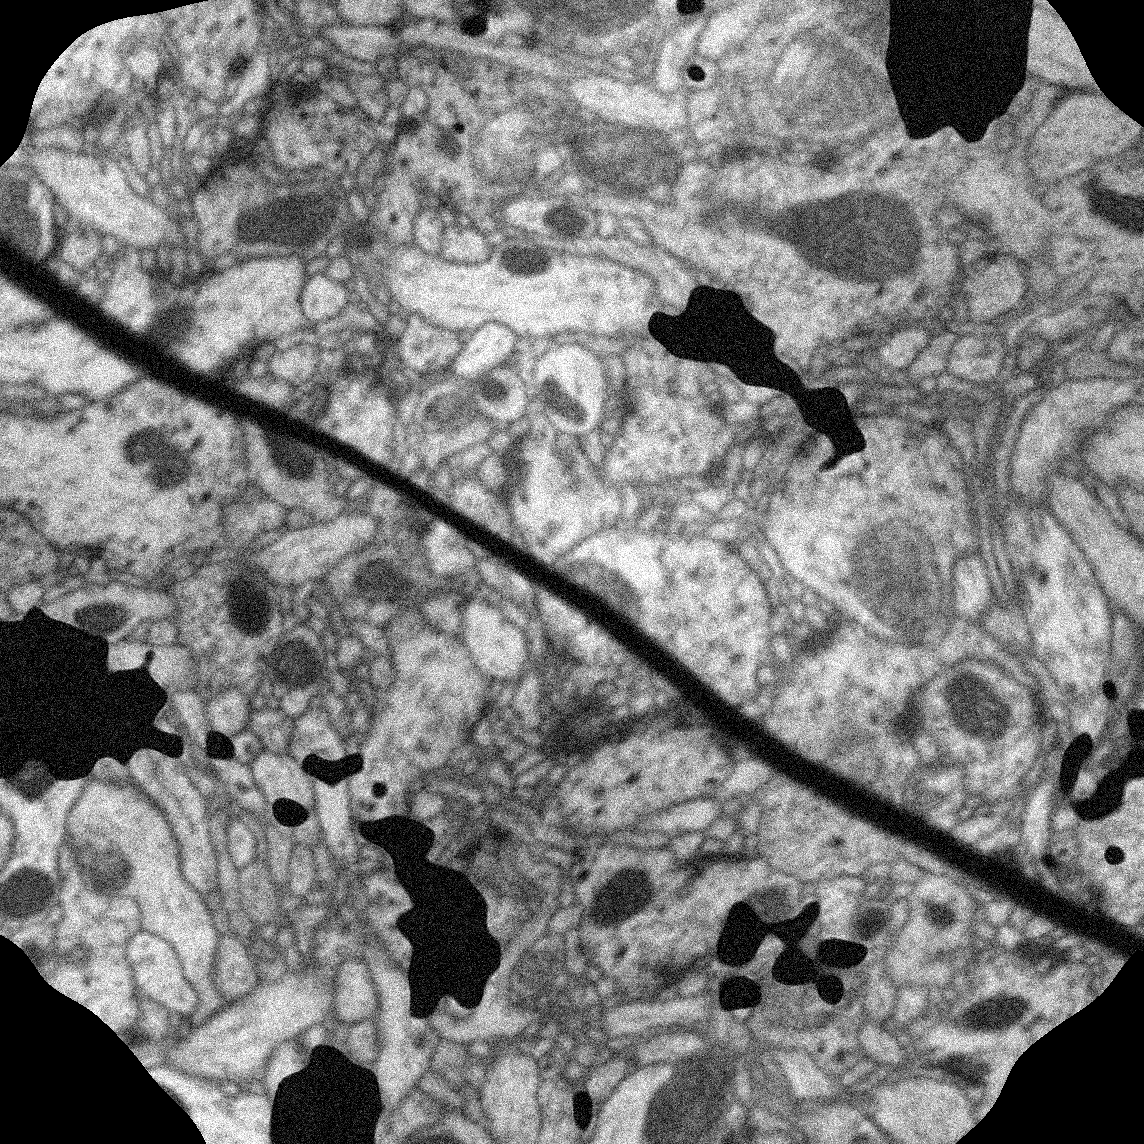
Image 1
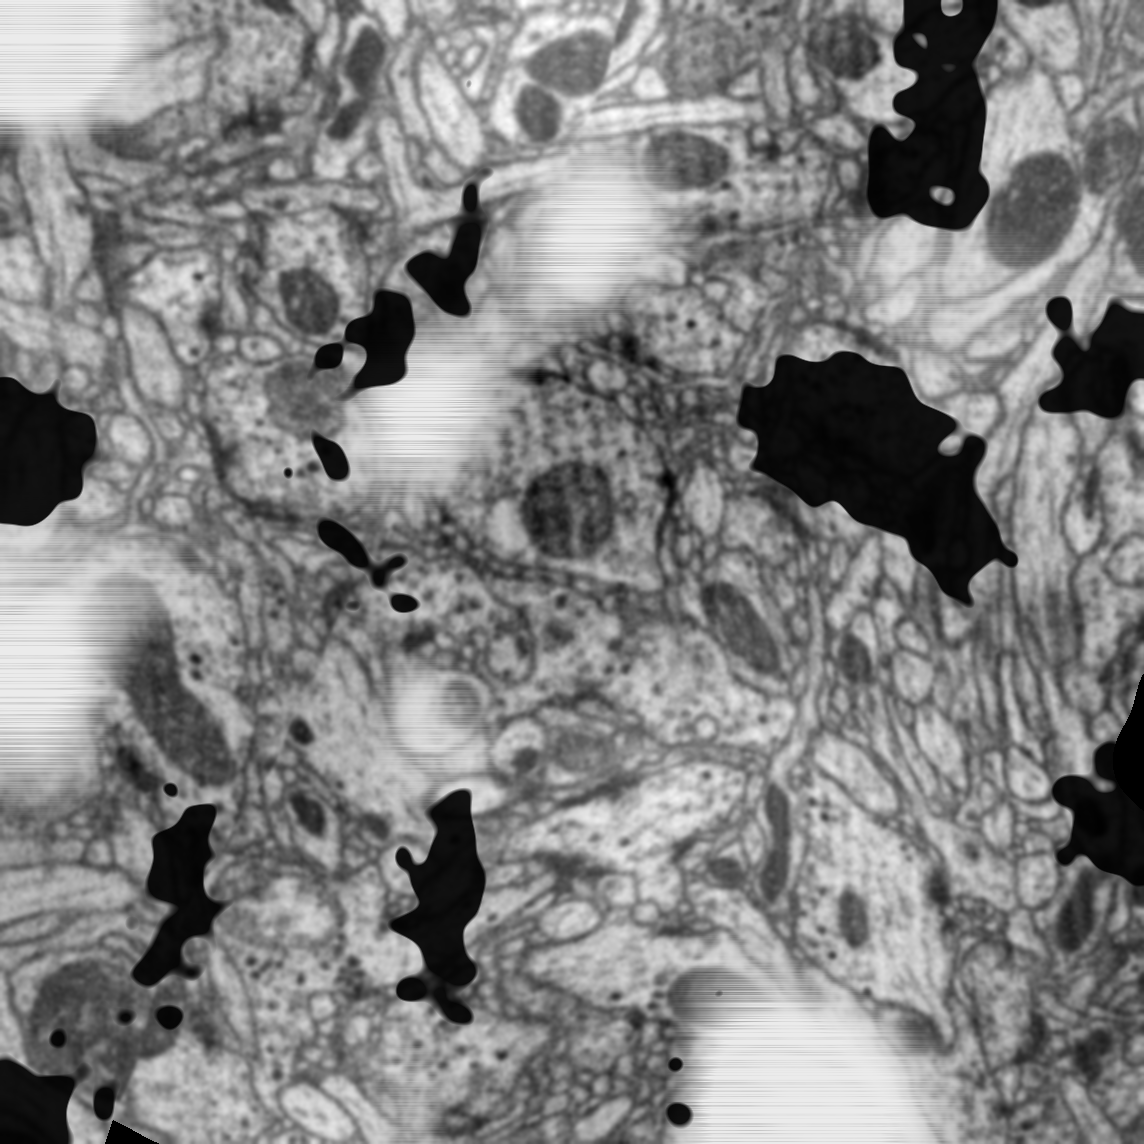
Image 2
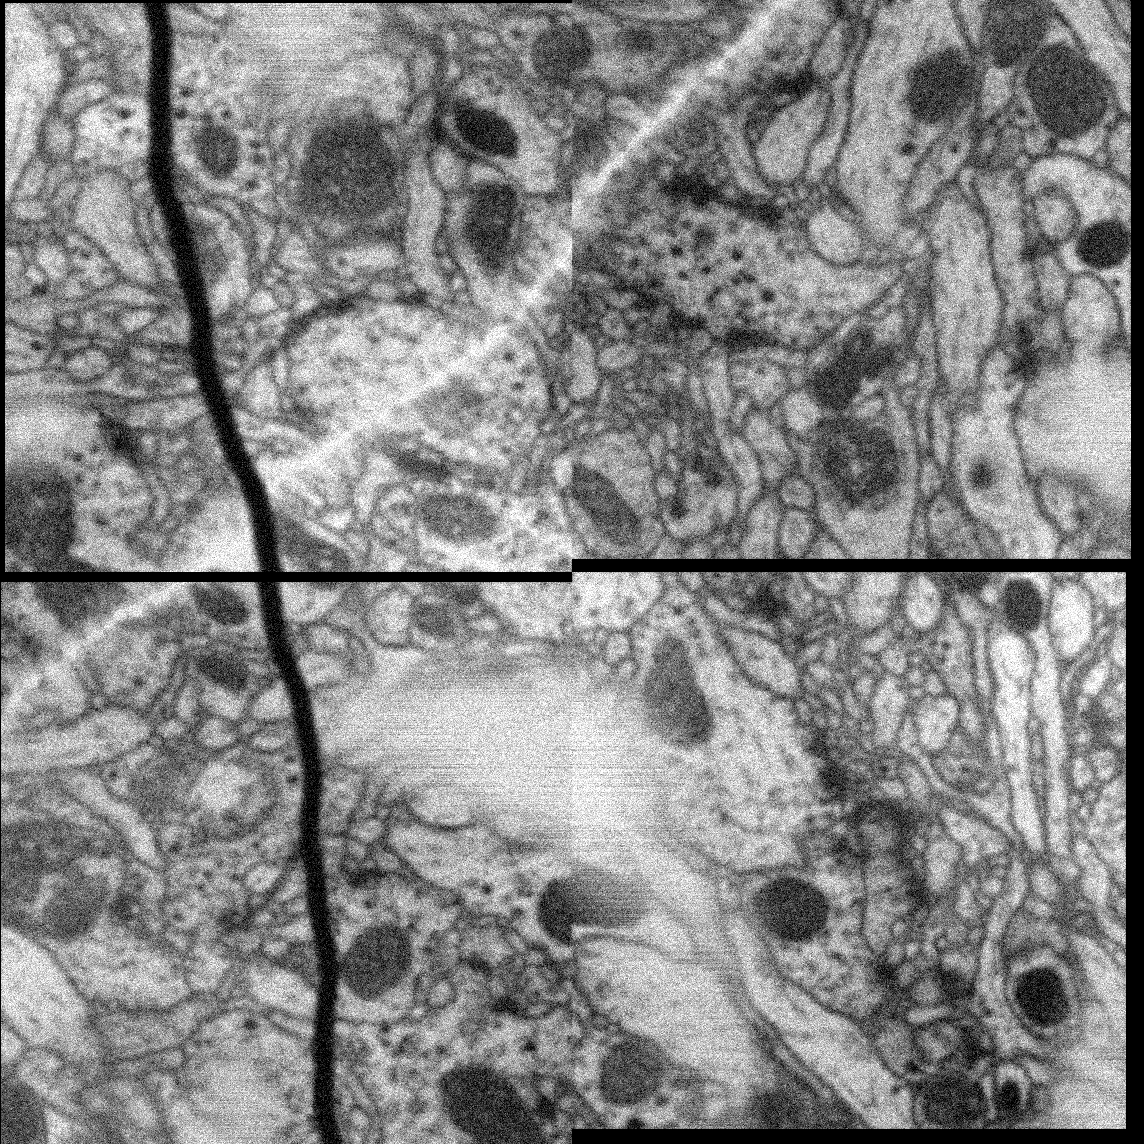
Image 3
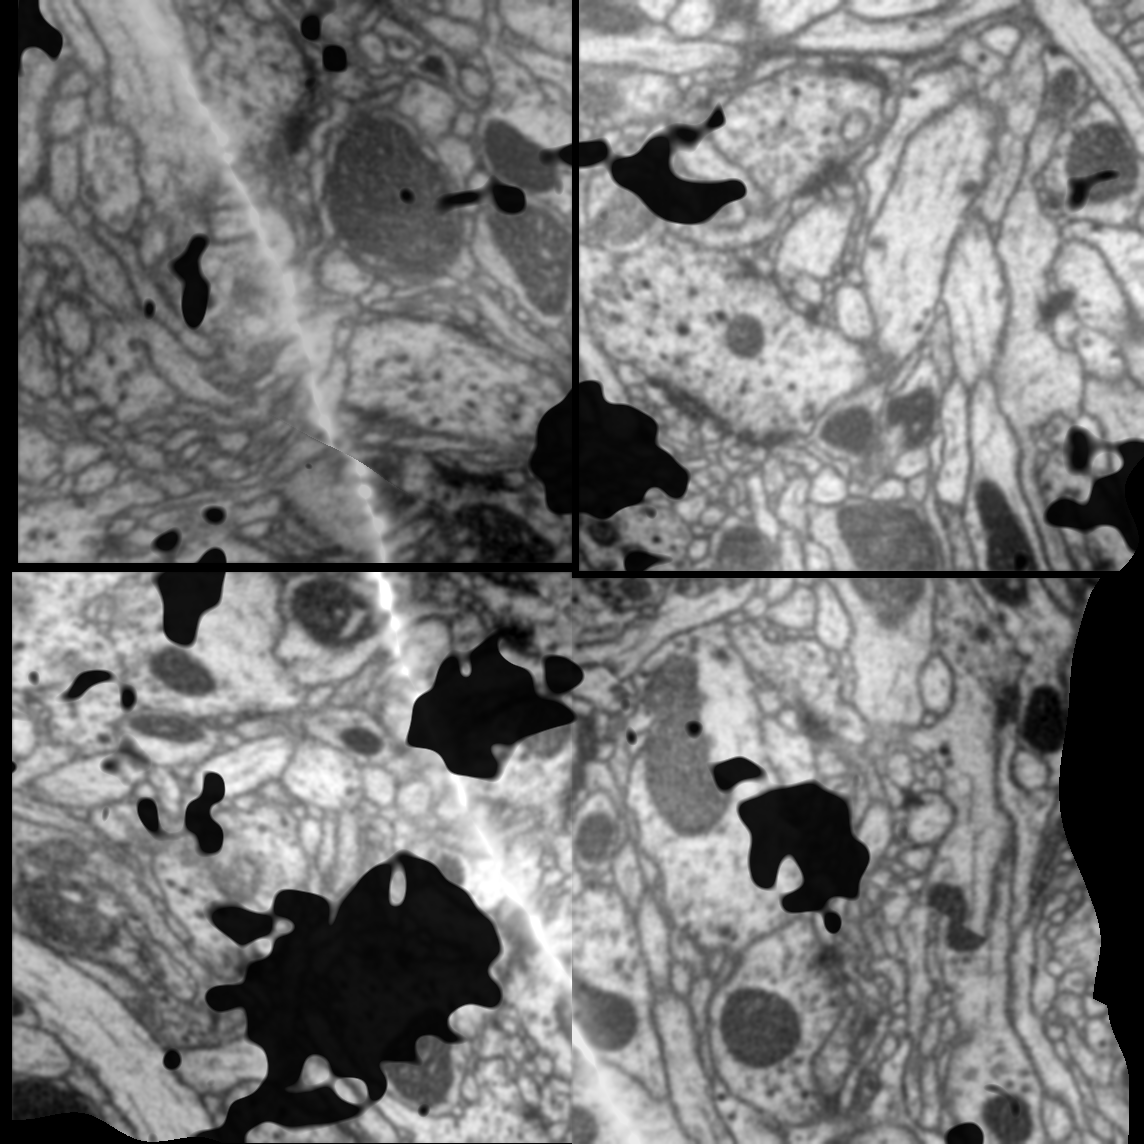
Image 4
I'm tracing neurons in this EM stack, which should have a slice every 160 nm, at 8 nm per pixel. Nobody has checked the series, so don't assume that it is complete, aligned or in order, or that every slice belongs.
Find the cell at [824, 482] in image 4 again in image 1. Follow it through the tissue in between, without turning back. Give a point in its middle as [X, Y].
[286, 785]

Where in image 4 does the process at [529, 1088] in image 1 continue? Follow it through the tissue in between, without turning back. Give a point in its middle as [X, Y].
[815, 243]

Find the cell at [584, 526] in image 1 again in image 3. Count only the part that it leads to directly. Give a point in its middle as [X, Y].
[519, 547]

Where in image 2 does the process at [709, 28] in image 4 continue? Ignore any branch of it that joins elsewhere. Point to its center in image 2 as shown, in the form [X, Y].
[807, 93]

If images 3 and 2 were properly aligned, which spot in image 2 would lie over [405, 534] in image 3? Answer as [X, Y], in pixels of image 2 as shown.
[525, 663]

